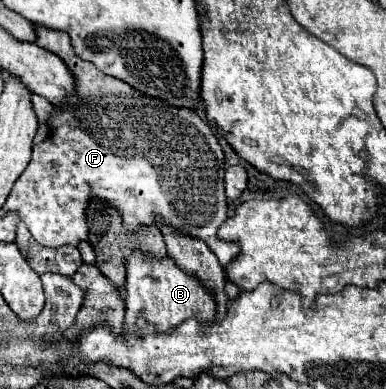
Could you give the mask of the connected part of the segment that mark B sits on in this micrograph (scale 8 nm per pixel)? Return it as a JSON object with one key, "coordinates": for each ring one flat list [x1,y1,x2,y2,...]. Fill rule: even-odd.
{"coordinates":[[132,250,126,260,126,328,134,328,134,320,138,314,144,314,150,322,156,324,158,330,170,332,188,316,196,316,202,322,210,322,216,316,216,302,212,292,204,288,200,278,184,272,176,266,172,258,156,258,146,256,142,250]]}

